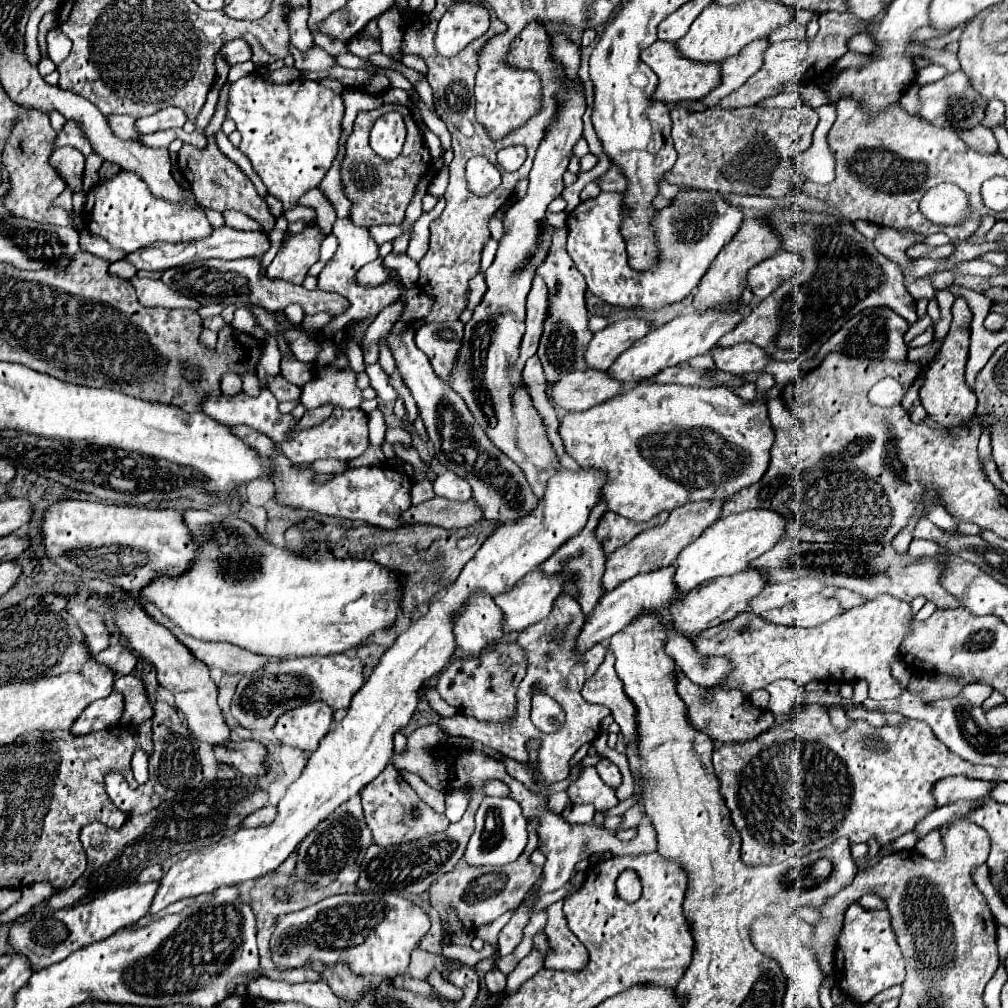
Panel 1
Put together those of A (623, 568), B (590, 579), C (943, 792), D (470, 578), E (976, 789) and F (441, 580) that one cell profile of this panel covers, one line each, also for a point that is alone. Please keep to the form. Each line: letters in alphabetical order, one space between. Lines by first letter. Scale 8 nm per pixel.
A
B
C E
D
F

